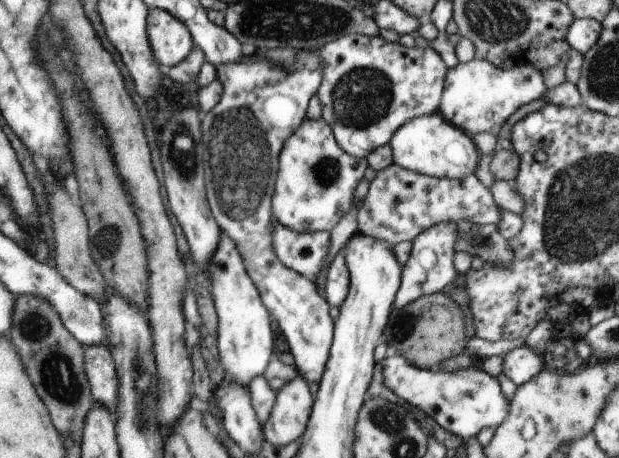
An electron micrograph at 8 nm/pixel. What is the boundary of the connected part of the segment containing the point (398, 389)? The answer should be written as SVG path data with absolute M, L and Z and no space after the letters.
M396 353L385 356L378 363L382 366L382 380L388 390L407 404L420 408L448 434L454 434L463 441L474 439L483 428L498 428L508 418L510 400L503 393L496 377L490 376L482 368L438 372L416 368L409 359Z

